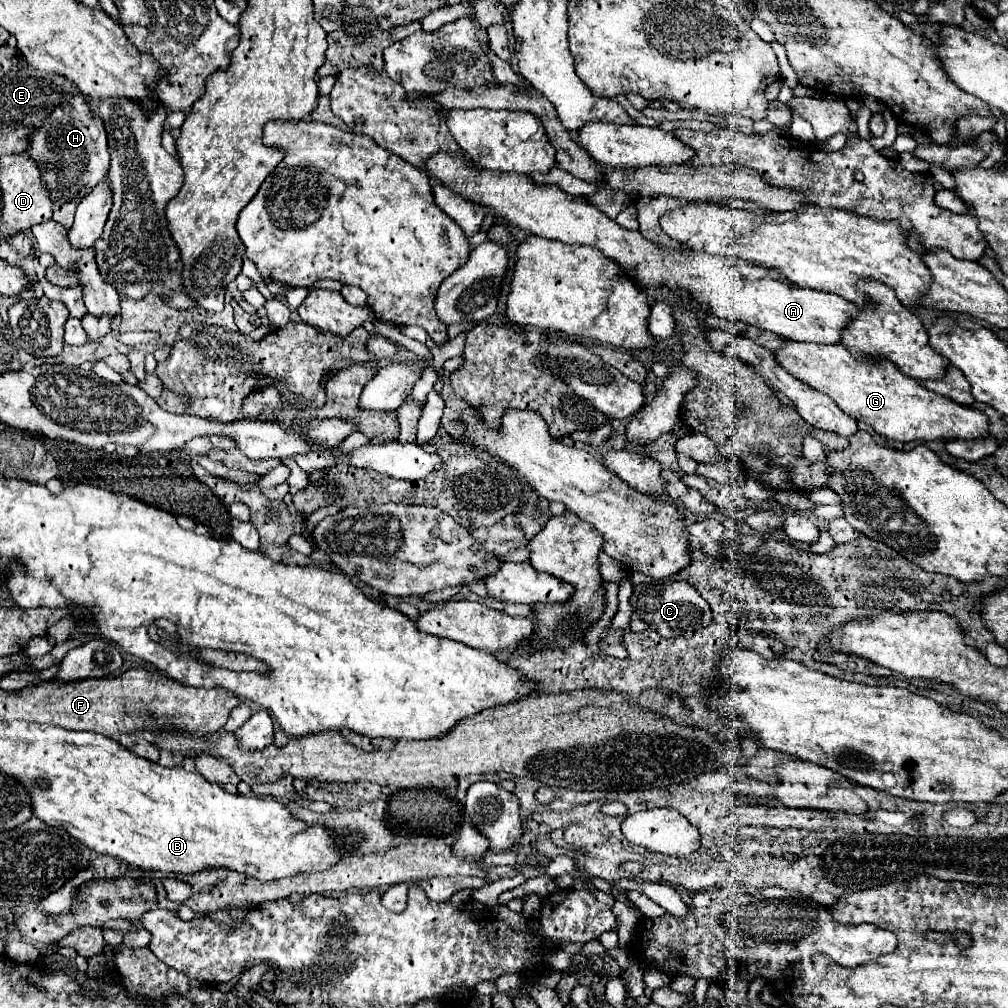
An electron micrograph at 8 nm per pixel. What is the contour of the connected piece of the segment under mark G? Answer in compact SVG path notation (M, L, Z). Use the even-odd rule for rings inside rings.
M784 339L784 347L776 351L776 361L812 389L832 397L844 413L872 425L878 435L888 439L900 443L926 443L934 439L982 439L990 435L990 419L984 411L960 405L924 389L916 379L904 375L890 361L868 357L856 359L844 349L844 345L816 345Z

